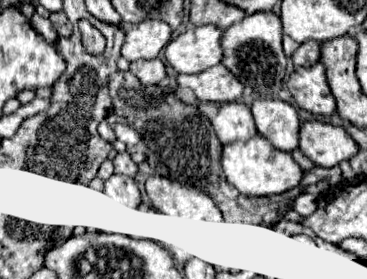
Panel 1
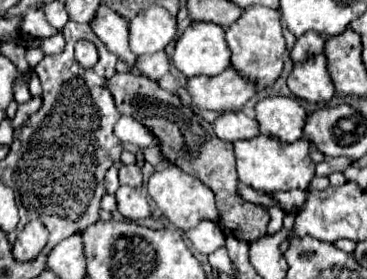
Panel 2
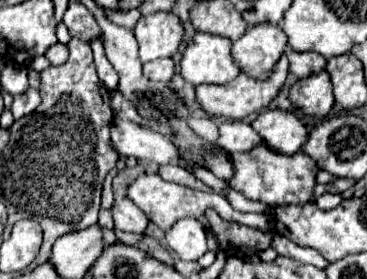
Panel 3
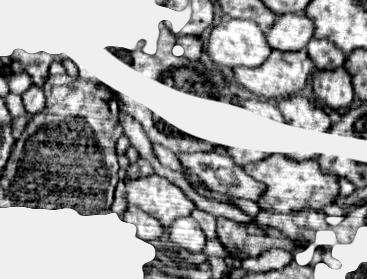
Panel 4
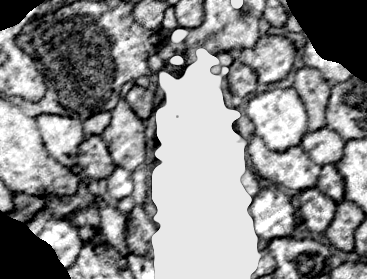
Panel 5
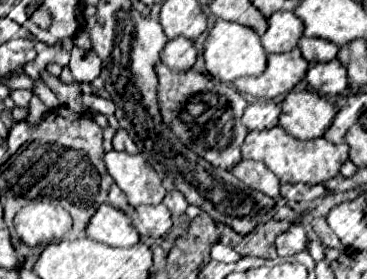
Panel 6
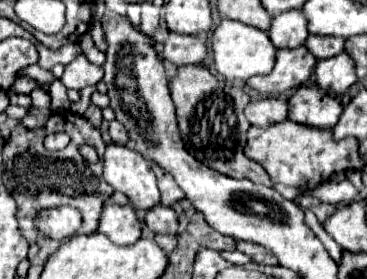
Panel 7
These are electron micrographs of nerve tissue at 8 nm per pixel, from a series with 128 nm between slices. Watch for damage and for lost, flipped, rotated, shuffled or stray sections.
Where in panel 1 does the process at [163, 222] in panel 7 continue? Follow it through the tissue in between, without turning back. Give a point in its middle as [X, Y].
[119, 191]

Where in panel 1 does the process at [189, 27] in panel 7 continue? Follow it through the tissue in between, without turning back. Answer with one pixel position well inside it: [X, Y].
[143, 41]

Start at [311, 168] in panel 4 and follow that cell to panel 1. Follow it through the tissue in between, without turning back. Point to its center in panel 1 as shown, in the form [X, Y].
[257, 171]

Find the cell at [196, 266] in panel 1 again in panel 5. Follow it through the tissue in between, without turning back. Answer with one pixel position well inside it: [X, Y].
[119, 185]

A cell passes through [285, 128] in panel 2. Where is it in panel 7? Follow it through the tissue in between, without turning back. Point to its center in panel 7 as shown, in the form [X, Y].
[316, 109]

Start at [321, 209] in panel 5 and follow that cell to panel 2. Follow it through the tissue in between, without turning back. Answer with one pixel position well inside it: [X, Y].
[308, 82]

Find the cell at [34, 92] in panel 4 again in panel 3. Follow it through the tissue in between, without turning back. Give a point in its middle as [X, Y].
[24, 105]

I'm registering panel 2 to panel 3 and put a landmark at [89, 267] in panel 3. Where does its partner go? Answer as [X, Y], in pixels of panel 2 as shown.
[103, 260]

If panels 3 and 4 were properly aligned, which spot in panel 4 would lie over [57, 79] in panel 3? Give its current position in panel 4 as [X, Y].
[69, 83]

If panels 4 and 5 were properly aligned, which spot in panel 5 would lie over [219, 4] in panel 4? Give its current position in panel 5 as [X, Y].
[289, 71]

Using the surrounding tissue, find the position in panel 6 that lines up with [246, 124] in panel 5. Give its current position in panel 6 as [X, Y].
[211, 81]

